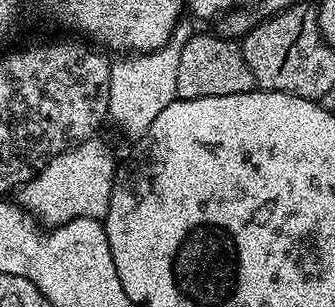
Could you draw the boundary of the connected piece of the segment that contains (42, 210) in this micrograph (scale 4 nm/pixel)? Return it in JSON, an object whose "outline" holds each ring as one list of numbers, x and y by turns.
{"outline":[[98,140,81,141,74,148,50,158,28,184,17,190,17,204,46,227,81,217,105,218,112,195,116,157,114,161,109,147]]}

